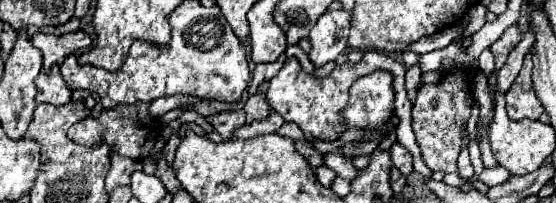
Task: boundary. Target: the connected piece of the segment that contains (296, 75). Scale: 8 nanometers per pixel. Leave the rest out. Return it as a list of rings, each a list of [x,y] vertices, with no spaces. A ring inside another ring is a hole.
[[[380,50],[364,52],[362,60],[356,62],[356,64],[344,62],[344,64],[336,66],[332,70],[332,74],[328,74],[326,78],[316,78],[316,76],[304,72],[304,68],[300,66],[298,58],[288,58],[284,62],[282,70],[270,80],[270,86],[268,86],[268,92],[266,92],[266,100],[272,106],[272,110],[278,112],[286,122],[298,124],[310,142],[314,138],[320,138],[320,140],[326,140],[326,142],[334,142],[334,140],[340,138],[340,110],[348,102],[348,88],[350,88],[350,84],[356,78],[360,78],[360,76],[372,72],[372,70],[378,70],[378,68],[386,68],[388,72],[394,74],[394,90],[396,92],[394,114],[400,119],[400,123],[397,126],[398,129],[396,129],[397,141],[412,154],[414,170],[425,178],[430,178],[432,172],[422,161],[421,151],[411,126],[413,105],[407,97],[405,88],[406,66],[400,64],[398,60],[394,60],[392,56],[380,52]]]

